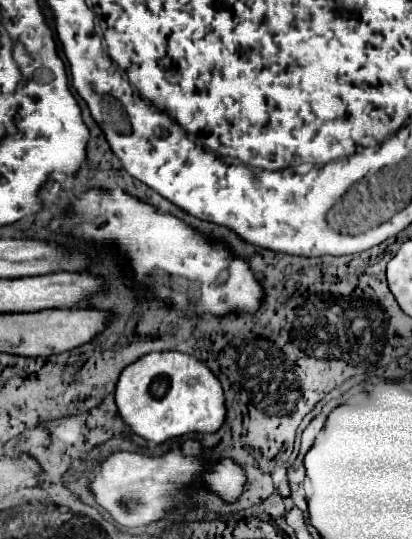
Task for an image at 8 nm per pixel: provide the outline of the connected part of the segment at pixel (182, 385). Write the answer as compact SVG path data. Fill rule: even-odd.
M150 352L128 364L116 384L116 404L132 432L148 442L168 442L186 434L216 432L224 424L224 392L218 378L190 354Z

